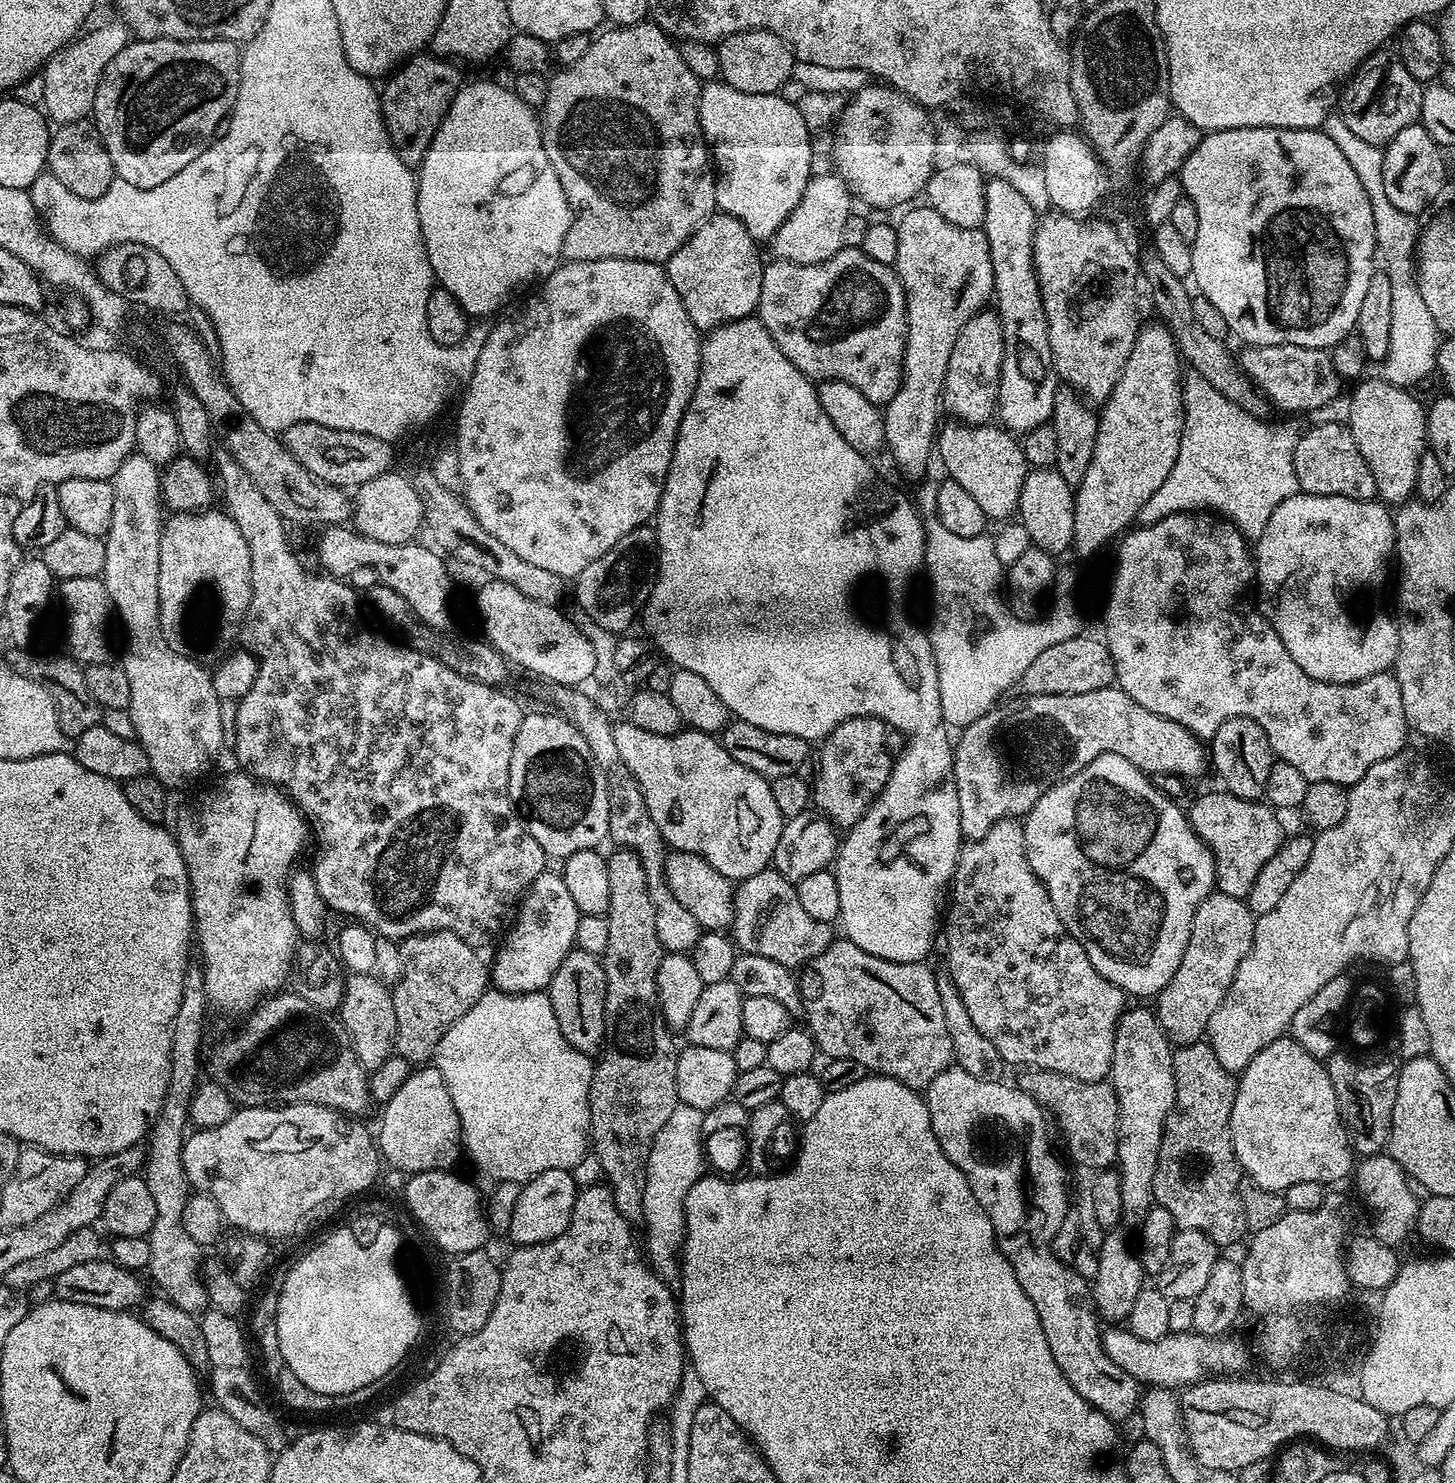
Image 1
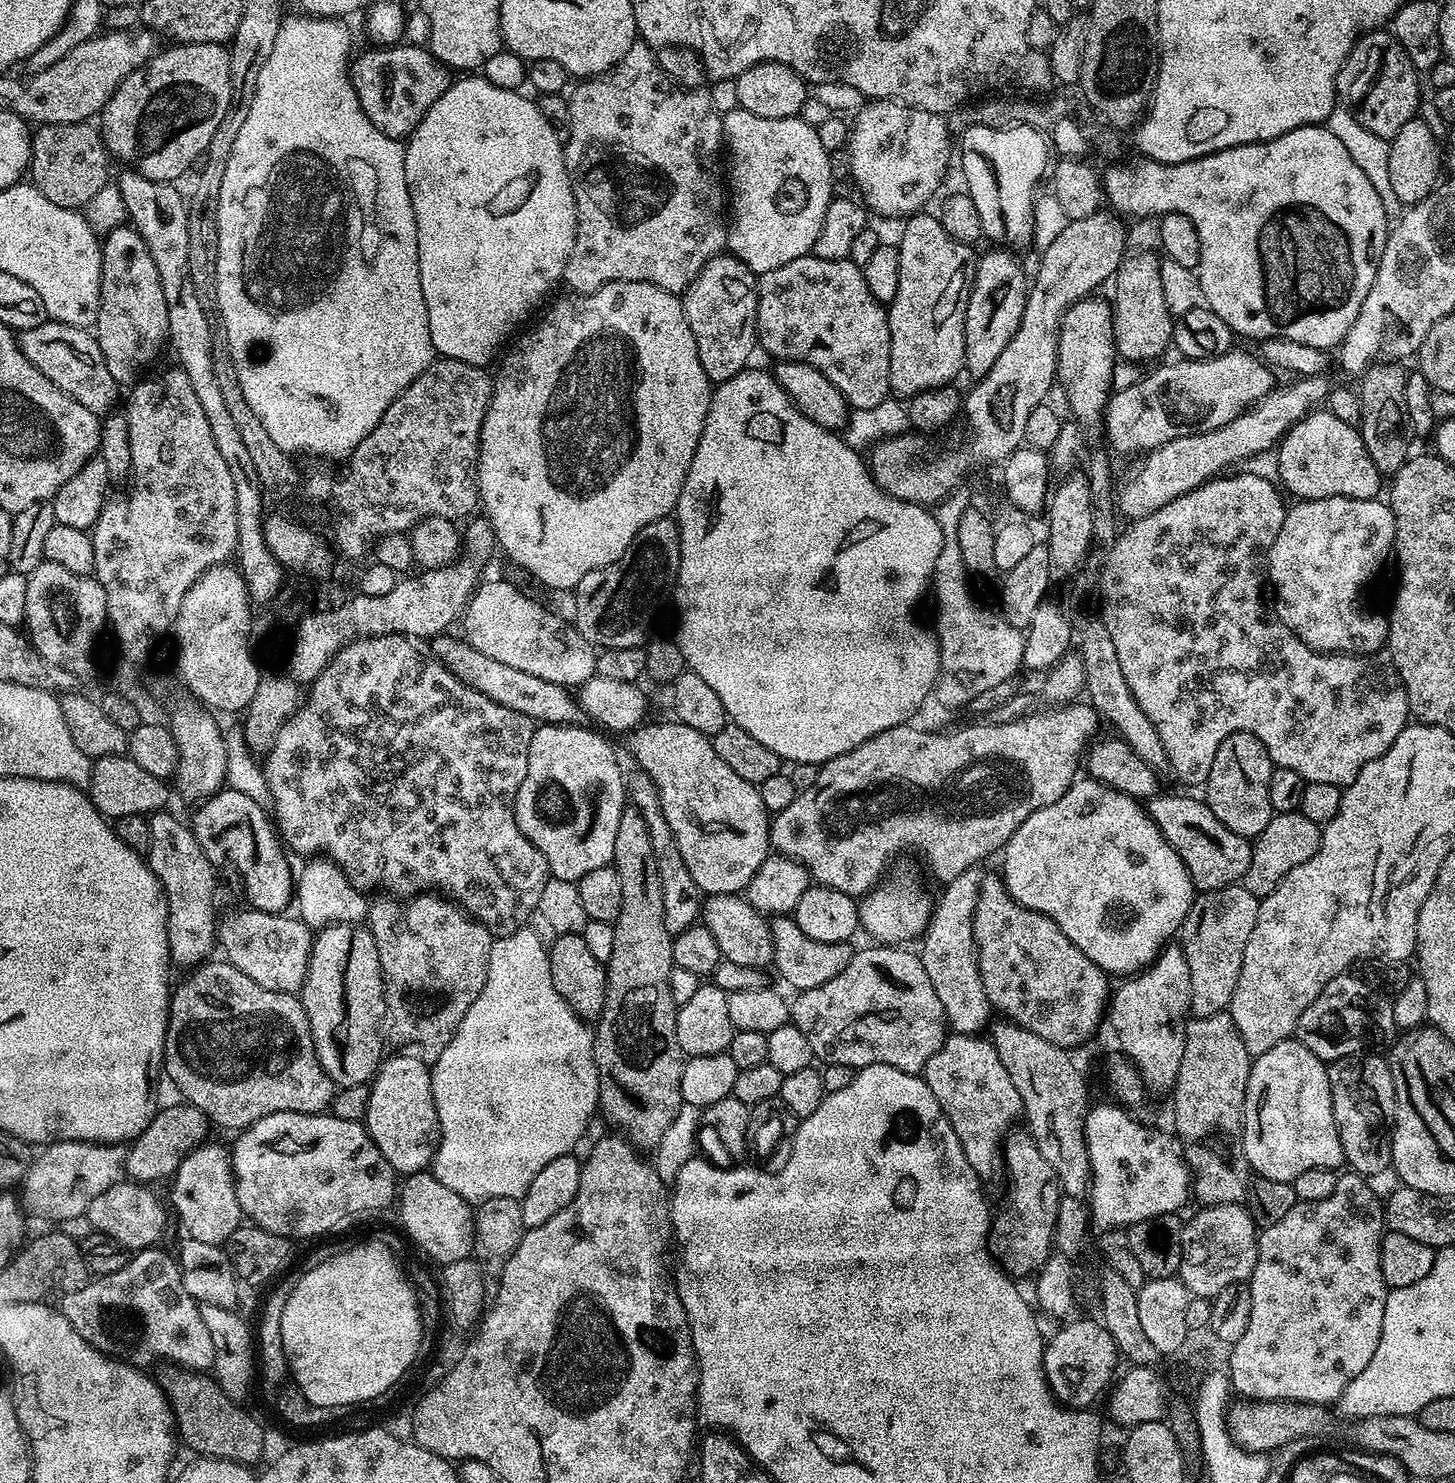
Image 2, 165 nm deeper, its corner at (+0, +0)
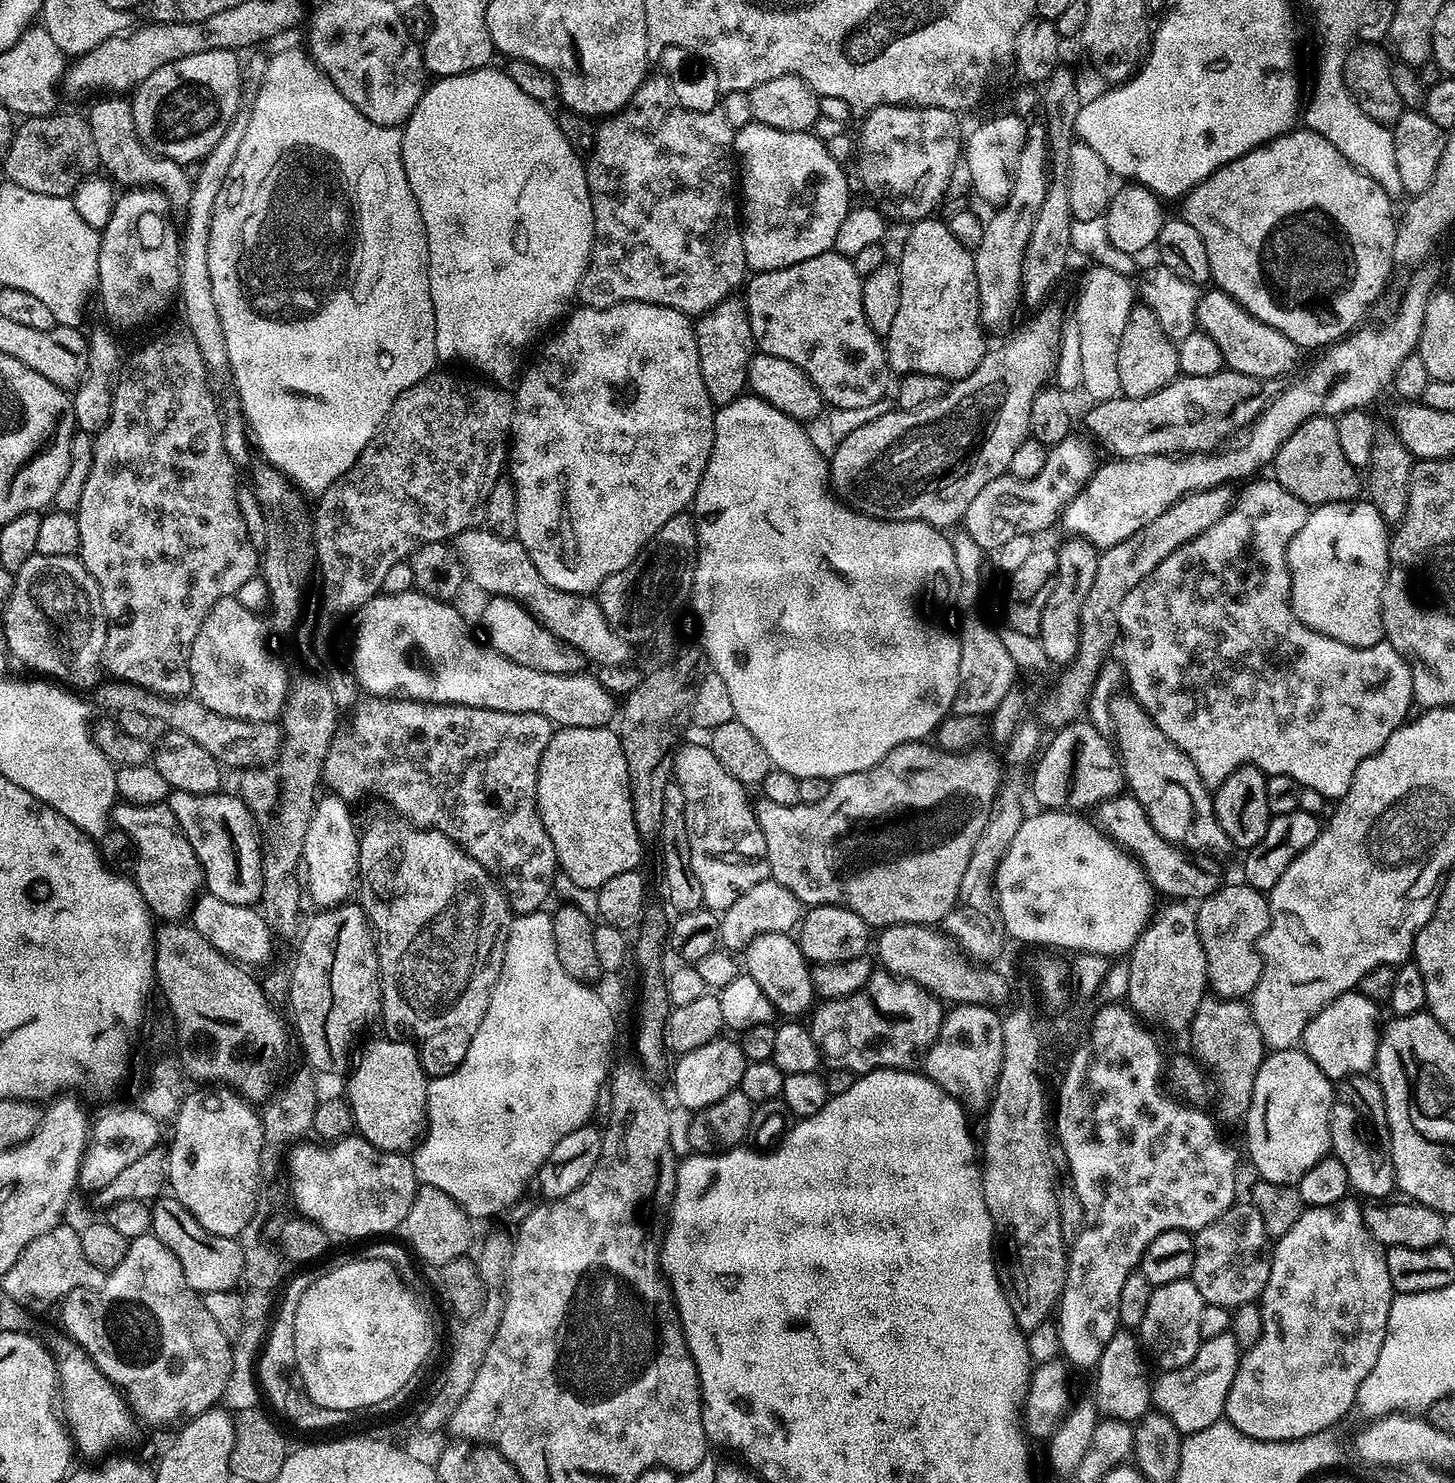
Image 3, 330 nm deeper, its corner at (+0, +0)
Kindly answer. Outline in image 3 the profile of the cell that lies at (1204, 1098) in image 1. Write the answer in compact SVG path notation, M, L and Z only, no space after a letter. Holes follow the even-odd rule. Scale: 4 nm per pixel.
M1217 994L1205 995L1190 1025L1192 1048L1196 1060L1216 1070L1219 1087L1232 1099L1240 1114L1247 1113L1254 1094L1254 1078L1266 1055L1266 1045L1252 1017L1252 1009L1243 999L1225 998Z

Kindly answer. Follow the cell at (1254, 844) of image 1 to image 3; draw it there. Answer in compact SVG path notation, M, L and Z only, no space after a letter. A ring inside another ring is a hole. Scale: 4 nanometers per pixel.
M1121 794L1111 796L1109 800L1103 800L1094 809L1094 823L1113 844L1122 848L1133 860L1144 869L1153 889L1160 892L1164 898L1171 898L1176 902L1199 902L1215 892L1221 887L1222 880L1219 880L1212 872L1207 872L1204 868L1199 868L1187 851L1181 850L1176 845L1171 844L1150 822L1146 810L1136 801L1131 794Z

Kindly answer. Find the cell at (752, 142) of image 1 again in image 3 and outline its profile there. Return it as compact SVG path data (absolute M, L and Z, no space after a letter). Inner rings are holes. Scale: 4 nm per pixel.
M755 122L736 132L734 156L738 161L738 188L742 193L742 231L746 262L753 273L782 270L806 258L833 251L838 230L850 210L845 169L830 158L827 143L811 131L782 132Z

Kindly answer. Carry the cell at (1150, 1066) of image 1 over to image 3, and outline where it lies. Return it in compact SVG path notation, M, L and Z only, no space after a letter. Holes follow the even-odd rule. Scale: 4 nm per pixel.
M1188 902L1165 904L1168 905L1149 919L1128 956L1130 984L1126 1000L1145 1017L1161 1016L1172 1027L1187 1029L1210 988L1206 950L1199 934L1196 908Z

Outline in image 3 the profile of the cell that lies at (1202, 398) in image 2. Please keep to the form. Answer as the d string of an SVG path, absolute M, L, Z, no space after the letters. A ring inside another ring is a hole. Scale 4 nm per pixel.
M1070 434L1062 442L1051 445L1046 463L1034 478L1018 478L1005 474L994 478L990 486L985 486L970 502L962 521L962 528L970 534L984 550L1002 546L1010 538L1018 538L1018 534L1032 536L1052 523L1057 523L1064 507L1081 492L1093 472L1098 467L1098 459L1092 454L1091 448L1082 440Z

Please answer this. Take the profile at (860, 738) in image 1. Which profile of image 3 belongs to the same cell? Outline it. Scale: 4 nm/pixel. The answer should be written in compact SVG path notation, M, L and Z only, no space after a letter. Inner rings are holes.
M928 742L903 744L890 750L890 754L886 754L886 758L882 758L882 762L878 762L866 770L837 776L830 786L830 794L826 794L826 798L822 798L822 802L778 806L775 802L766 799L757 799L758 802L755 801L754 804L756 821L762 830L762 838L766 838L766 854L768 855L768 870L771 879L786 886L786 890L790 890L790 894L794 894L794 898L798 898L801 905L837 904L843 908L854 910L854 914L858 914L858 918L862 918L876 930L889 928L892 924L939 925L943 921L944 915L951 912L952 907L956 904L958 890L962 886L962 874L966 874L966 866L970 863L970 854L974 854L974 842L978 842L978 834L982 834L982 826L986 826L990 798L1000 791L1002 783L999 766L982 751L973 750L967 754L957 754L937 750L931 743L928 745Z

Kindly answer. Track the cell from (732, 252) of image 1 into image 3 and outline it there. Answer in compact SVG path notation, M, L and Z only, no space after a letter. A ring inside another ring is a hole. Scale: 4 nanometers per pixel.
M736 299L724 300L719 307L712 308L694 324L698 362L702 366L706 394L710 394L713 405L716 406L734 402L745 395L748 388L748 367L754 355L754 341L745 301Z

